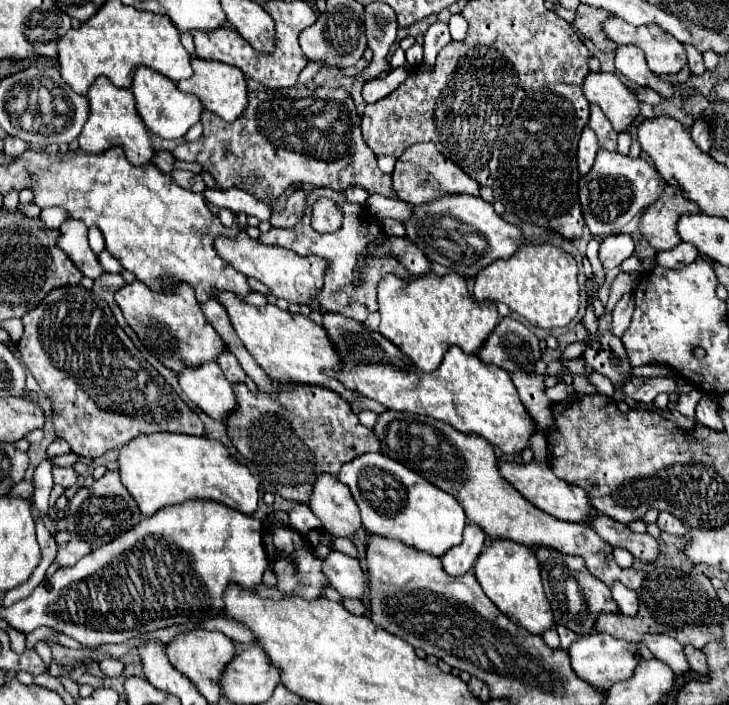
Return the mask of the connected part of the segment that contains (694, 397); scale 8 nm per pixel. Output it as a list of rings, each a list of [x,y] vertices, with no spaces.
[[[694,388],[690,393],[686,395],[679,395],[677,403],[669,402],[669,408],[677,410],[685,417],[696,420],[695,407],[703,396],[703,392]]]

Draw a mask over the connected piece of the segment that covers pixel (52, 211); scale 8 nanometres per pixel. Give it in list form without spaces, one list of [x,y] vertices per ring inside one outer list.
[[[48,208],[48,210],[42,210],[40,212],[40,220],[46,228],[58,228],[64,220],[66,220],[66,210],[62,208]]]

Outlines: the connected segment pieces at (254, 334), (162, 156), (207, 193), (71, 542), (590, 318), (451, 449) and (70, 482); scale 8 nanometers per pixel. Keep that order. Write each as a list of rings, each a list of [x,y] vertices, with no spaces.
[[[218,290],[216,300],[226,308],[230,322],[242,340],[244,348],[252,354],[256,364],[276,382],[308,382],[308,384],[318,384],[326,388],[334,388],[340,392],[346,402],[352,402],[356,394],[346,390],[340,382],[324,374],[326,370],[338,370],[340,360],[338,354],[334,352],[330,340],[326,338],[326,330],[322,326],[314,324],[308,316],[302,314],[292,314],[288,310],[280,310],[274,304],[266,304],[262,308],[254,308],[238,298],[238,294],[230,290]]]
[[[156,150],[156,154],[154,154],[154,158],[152,158],[154,162],[154,166],[160,170],[160,172],[172,172],[172,168],[174,168],[174,156],[172,156],[172,152],[168,152],[168,150]]]
[[[206,188],[202,196],[216,204],[218,208],[228,208],[232,212],[244,212],[248,216],[256,216],[260,222],[268,222],[268,204],[254,198],[250,192],[232,188],[228,190],[214,190]]]
[[[66,530],[58,532],[54,538],[58,544],[58,554],[54,558],[54,564],[58,564],[58,568],[74,566],[84,554],[90,552],[90,546],[86,546],[86,542],[82,542],[80,538],[74,538]]]
[[[589,295],[587,297],[588,297],[587,309],[583,317],[582,323],[587,328],[590,334],[594,334],[598,329],[598,319],[595,316],[594,306],[592,301],[589,300]]]
[[[394,410],[378,414],[378,422],[372,430],[380,440],[384,456],[404,464],[428,482],[440,486],[444,492],[452,494],[464,508],[468,520],[478,524],[486,534],[508,538],[526,546],[550,546],[568,554],[578,554],[584,558],[590,574],[602,580],[606,586],[612,586],[612,582],[618,580],[630,590],[638,590],[642,584],[644,574],[632,568],[620,568],[612,560],[612,546],[604,542],[588,524],[572,524],[550,518],[526,502],[526,498],[522,498],[510,484],[506,484],[506,480],[498,474],[498,460],[492,446],[478,434],[464,434],[442,420]]]
[[[68,466],[68,468],[54,468],[52,470],[52,476],[54,476],[54,484],[60,484],[62,488],[70,488],[70,486],[74,486],[76,484],[76,480],[78,480],[78,476],[76,476],[76,472],[72,470],[72,466]]]

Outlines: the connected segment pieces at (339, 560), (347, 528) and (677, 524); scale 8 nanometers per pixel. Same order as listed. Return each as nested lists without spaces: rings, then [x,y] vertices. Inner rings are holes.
[[[332,550],[322,560],[322,572],[342,596],[360,598],[364,594],[364,572],[356,558]]]
[[[318,474],[308,506],[322,522],[324,530],[332,532],[334,536],[350,538],[354,530],[362,528],[358,506],[352,494],[336,476]]]
[[[662,512],[656,520],[656,524],[660,526],[660,530],[668,532],[668,534],[674,534],[674,536],[684,536],[688,532],[688,526],[678,520],[674,514],[668,514],[668,512]]]

